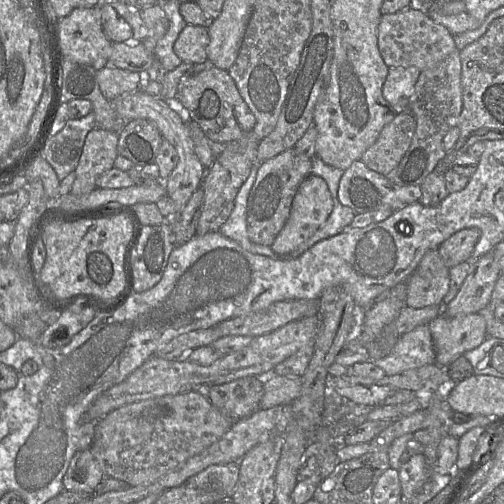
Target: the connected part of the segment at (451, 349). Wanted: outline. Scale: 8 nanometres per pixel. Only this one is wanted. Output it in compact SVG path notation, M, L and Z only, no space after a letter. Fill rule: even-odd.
M479 312L453 318L440 314L428 326L434 342L435 363L444 368L488 337L485 318Z

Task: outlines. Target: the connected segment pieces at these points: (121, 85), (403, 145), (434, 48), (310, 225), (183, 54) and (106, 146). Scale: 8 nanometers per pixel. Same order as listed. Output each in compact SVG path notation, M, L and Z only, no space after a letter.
M109 64L97 70L97 80L102 94L109 101L126 93L134 93L140 89L140 74L120 69Z
M405 111L396 114L394 119L384 126L377 140L362 155L361 161L371 170L388 175L401 161L408 150L416 129L416 121L412 114Z
M416 5L394 14L383 14L378 26L378 50L390 67L416 67L420 71L444 61L457 48L449 30L434 22L425 8Z
M310 174L300 185L289 217L271 249L279 255L292 253L324 225L333 209L333 199L325 180Z
M187 24L174 43L174 52L182 60L201 64L208 60L206 48L210 42L208 28Z
M95 127L86 136L70 193L84 195L96 188L97 178L114 167L119 133Z

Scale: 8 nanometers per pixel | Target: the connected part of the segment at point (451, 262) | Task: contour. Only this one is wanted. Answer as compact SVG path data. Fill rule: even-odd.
M465 228L457 231L438 247L439 256L448 268L469 261L480 237L477 228Z

